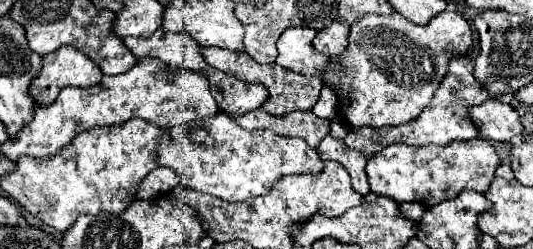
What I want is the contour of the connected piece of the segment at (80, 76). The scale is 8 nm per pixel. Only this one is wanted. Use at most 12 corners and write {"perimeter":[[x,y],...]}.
{"perimeter":[[71,45],[43,57],[31,85],[37,105],[63,87],[91,87],[103,73]]}

